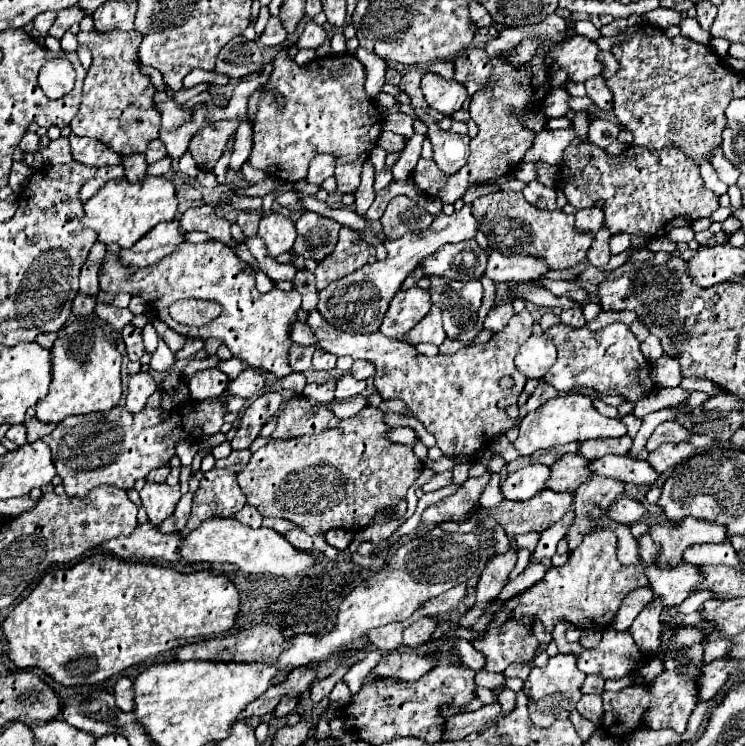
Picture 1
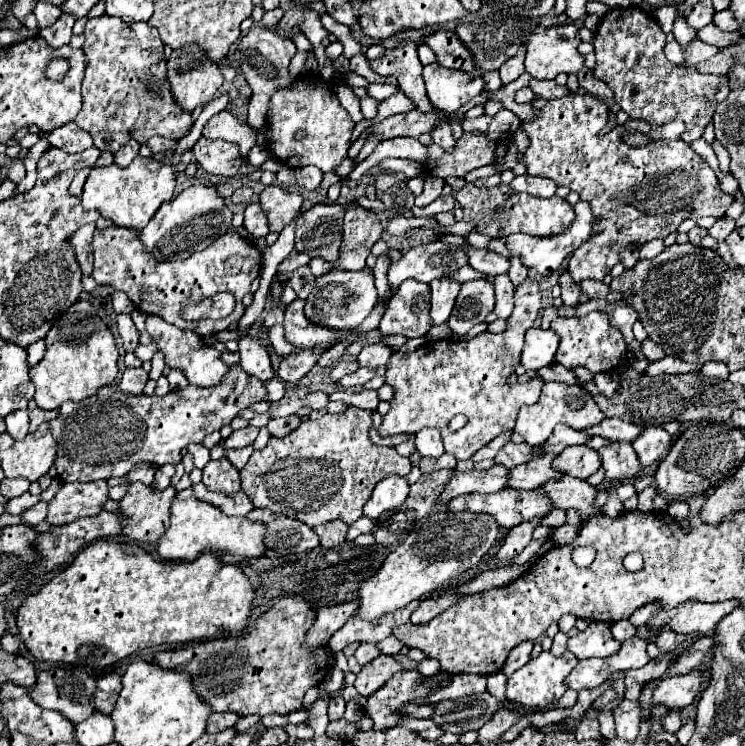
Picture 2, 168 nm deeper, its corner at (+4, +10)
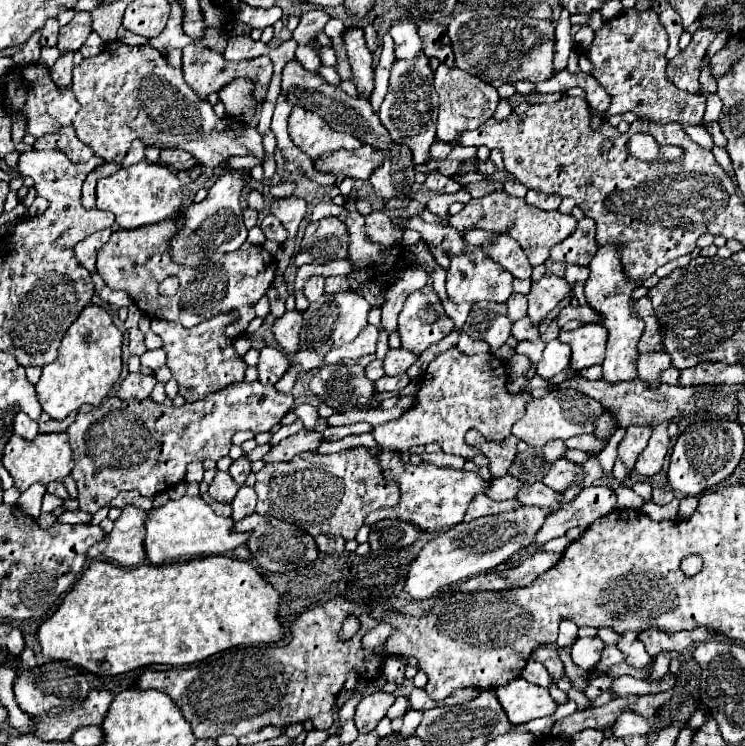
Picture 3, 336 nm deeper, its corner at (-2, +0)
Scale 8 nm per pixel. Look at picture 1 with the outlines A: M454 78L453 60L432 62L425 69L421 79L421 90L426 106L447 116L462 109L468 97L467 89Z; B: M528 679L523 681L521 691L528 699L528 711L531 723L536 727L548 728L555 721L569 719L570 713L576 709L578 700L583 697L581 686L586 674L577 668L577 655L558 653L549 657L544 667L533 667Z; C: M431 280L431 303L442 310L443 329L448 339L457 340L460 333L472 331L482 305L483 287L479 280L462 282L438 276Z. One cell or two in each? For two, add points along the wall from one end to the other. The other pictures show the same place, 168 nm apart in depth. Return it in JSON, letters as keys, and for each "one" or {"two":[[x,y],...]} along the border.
{"A":{"two":[[425,71],[439,74],[443,78],[452,78]]},"B":"one","C":"one"}

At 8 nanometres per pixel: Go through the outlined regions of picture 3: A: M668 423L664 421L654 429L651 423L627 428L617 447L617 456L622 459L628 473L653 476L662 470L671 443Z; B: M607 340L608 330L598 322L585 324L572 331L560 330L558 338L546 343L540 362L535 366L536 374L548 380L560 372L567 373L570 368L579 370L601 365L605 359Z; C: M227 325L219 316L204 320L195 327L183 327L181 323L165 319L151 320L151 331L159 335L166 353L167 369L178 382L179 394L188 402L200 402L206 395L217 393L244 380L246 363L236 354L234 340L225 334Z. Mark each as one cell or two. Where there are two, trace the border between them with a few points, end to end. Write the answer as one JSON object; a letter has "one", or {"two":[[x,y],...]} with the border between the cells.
{"A":{"two":[[654,429],[651,432],[647,445],[635,460],[633,471]]},"B":{"two":[[556,338],[570,347],[571,367]]},"C":"one"}

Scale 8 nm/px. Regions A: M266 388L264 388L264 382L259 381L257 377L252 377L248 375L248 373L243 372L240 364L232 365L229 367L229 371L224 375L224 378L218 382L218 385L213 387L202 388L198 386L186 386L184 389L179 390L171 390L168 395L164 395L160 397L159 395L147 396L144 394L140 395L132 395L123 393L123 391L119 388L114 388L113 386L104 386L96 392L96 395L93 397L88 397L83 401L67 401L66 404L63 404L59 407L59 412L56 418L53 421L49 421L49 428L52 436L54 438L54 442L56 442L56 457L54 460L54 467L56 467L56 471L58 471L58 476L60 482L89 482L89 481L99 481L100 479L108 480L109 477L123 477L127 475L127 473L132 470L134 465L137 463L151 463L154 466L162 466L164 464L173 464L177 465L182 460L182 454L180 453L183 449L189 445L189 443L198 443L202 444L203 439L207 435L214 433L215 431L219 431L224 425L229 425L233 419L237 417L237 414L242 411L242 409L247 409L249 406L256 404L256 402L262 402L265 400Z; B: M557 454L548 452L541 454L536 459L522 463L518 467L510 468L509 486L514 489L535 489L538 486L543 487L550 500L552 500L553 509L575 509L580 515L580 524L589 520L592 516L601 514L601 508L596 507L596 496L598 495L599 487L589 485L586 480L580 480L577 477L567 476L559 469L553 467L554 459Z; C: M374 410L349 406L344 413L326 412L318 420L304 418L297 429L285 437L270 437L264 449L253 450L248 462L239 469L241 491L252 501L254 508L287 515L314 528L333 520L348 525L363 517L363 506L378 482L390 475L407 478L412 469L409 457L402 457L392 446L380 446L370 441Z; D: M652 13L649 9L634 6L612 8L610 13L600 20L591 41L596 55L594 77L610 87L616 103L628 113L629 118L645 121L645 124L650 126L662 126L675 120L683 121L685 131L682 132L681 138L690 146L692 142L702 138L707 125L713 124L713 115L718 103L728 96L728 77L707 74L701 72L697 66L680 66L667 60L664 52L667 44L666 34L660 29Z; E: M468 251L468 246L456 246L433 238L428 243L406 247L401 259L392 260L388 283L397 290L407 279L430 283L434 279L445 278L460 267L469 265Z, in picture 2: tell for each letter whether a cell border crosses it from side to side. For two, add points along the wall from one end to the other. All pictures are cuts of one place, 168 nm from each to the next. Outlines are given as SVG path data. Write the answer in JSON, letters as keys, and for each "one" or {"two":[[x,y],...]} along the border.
{"A":"one","B":{"two":[[566,476],[553,479],[540,485]]},"C":"one","D":"one","E":"one"}

